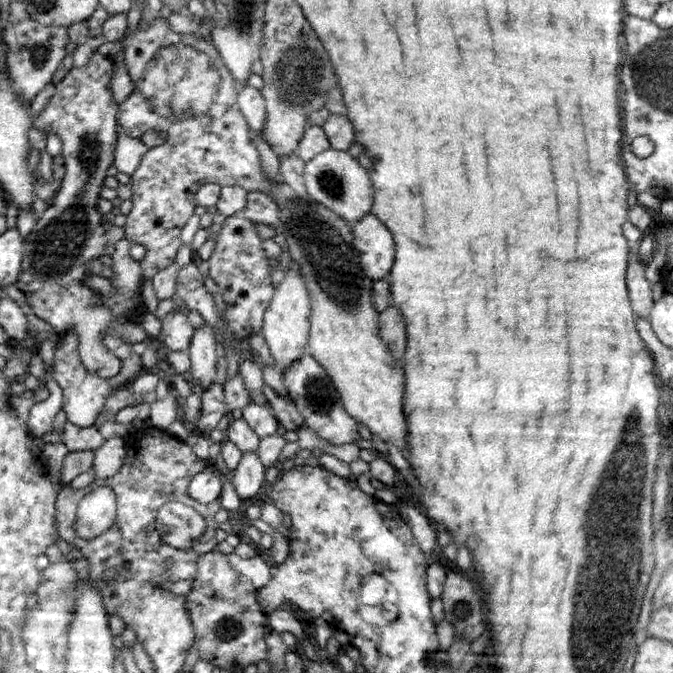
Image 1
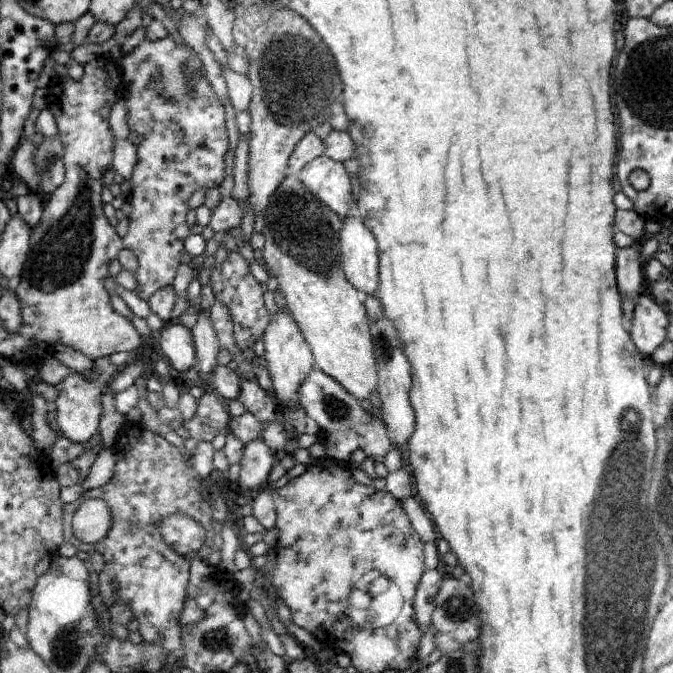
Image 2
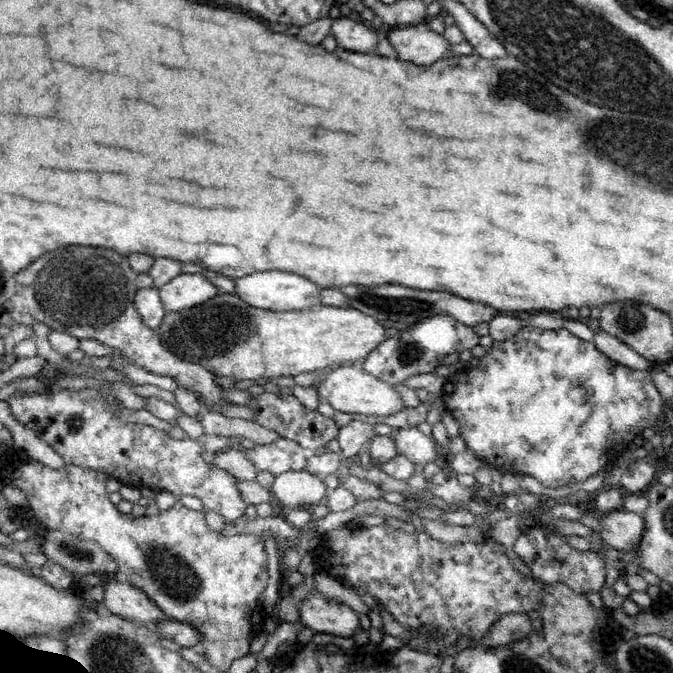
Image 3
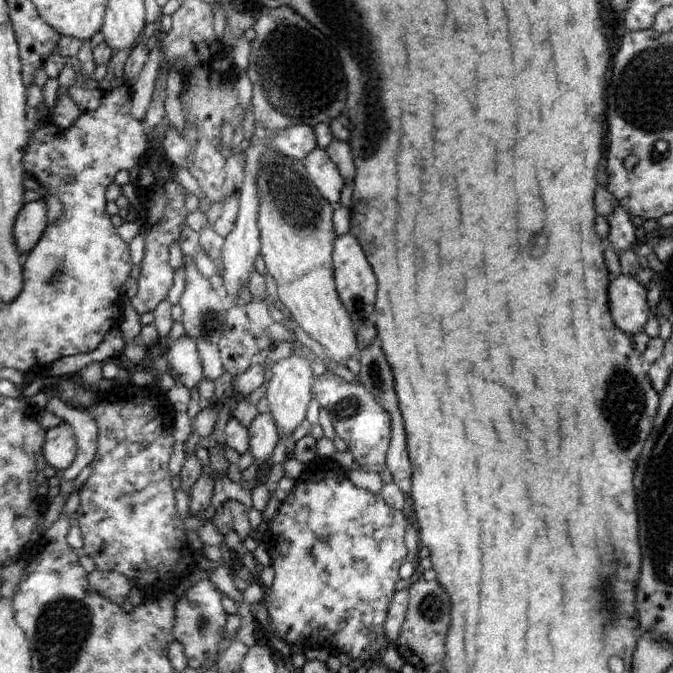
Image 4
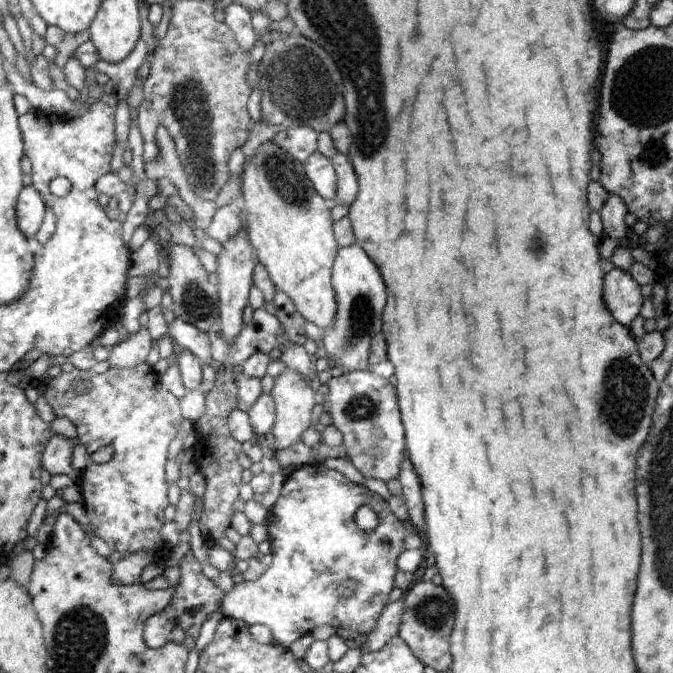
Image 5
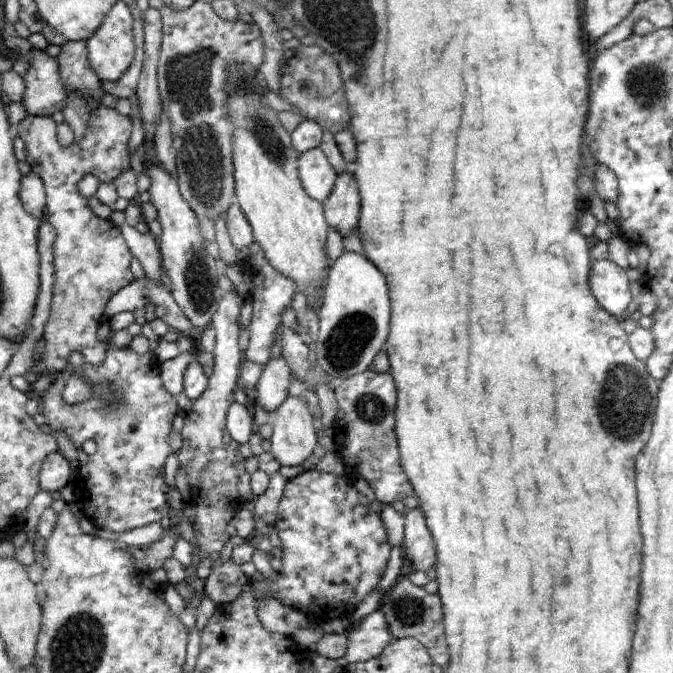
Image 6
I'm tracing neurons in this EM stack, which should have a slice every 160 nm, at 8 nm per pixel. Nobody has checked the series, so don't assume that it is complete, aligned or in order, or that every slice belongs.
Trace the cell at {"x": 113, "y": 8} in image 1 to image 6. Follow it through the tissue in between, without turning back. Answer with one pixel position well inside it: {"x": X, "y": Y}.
{"x": 111, "y": 47}

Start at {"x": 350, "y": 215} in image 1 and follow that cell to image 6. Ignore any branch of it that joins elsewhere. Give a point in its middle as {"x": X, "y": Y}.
{"x": 319, "y": 178}

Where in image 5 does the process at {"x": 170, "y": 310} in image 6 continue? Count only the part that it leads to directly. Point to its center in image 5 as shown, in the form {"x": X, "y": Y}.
{"x": 184, "y": 336}

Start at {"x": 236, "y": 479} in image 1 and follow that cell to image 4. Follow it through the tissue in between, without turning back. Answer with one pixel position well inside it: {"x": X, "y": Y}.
{"x": 264, "y": 434}

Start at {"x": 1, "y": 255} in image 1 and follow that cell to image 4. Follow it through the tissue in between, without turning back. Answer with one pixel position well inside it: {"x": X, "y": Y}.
{"x": 30, "y": 226}

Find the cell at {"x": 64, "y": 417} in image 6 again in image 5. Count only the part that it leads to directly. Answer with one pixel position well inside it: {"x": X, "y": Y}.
{"x": 126, "y": 499}

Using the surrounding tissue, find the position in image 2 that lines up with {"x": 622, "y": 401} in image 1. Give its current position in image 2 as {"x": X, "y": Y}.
{"x": 611, "y": 412}

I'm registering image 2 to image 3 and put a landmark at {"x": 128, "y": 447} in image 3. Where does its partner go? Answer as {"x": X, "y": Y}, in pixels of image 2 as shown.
{"x": 163, "y": 177}

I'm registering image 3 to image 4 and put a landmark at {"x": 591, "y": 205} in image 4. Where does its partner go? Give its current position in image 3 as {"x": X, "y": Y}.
{"x": 299, "y": 54}

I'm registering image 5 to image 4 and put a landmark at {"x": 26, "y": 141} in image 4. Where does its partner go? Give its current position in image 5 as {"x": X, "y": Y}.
{"x": 16, "y": 134}

